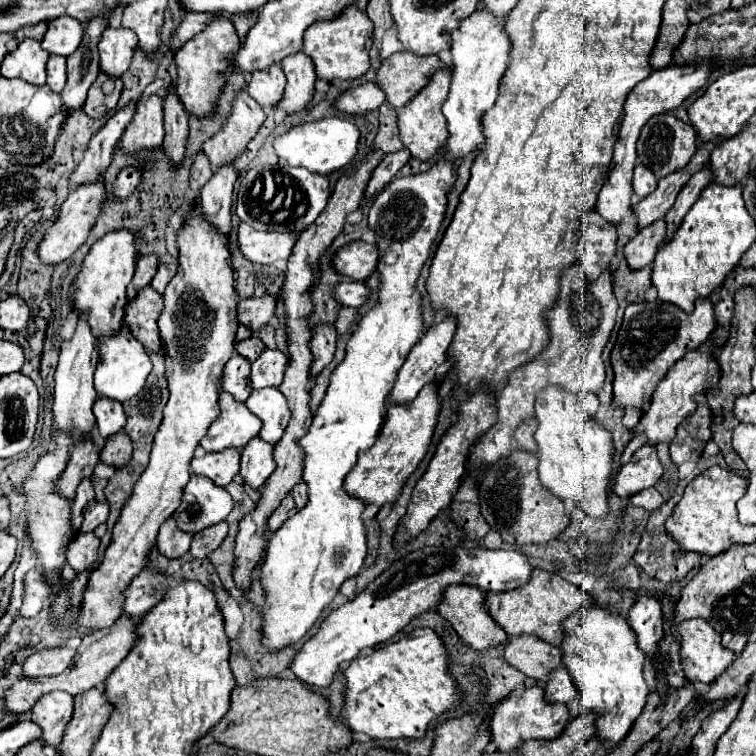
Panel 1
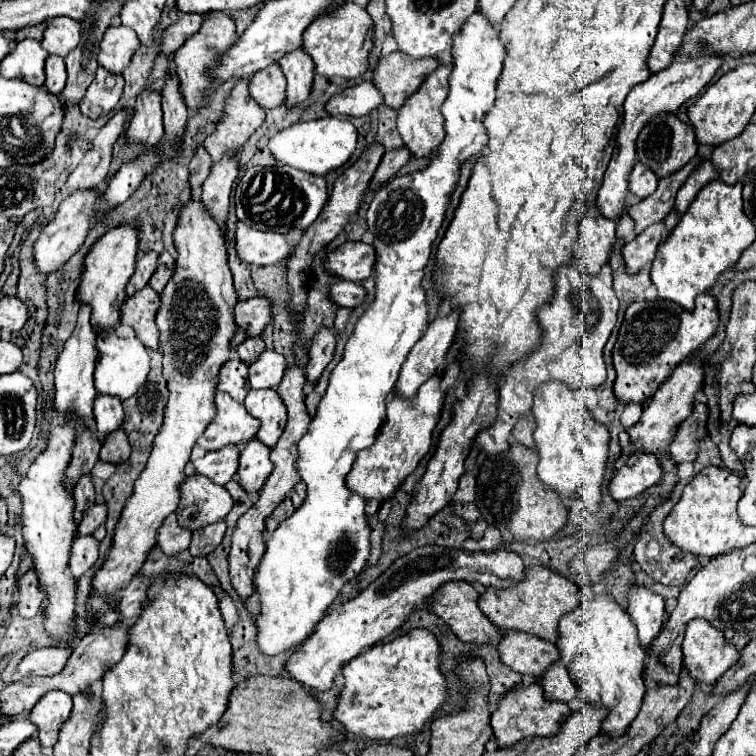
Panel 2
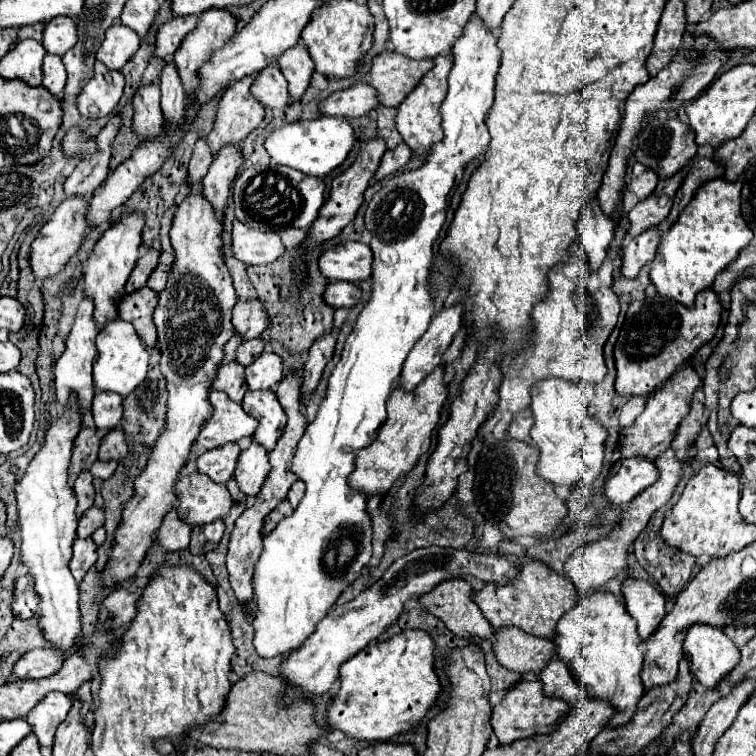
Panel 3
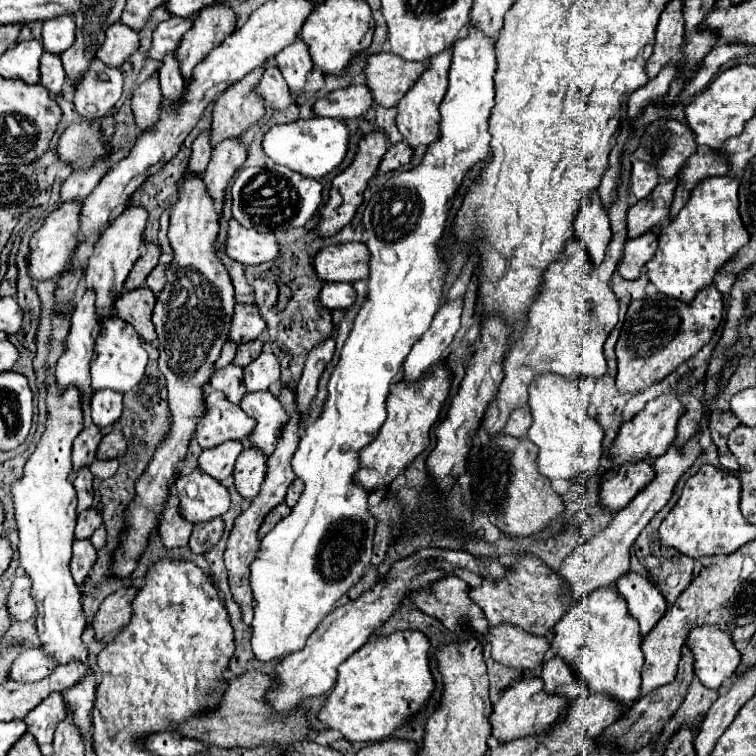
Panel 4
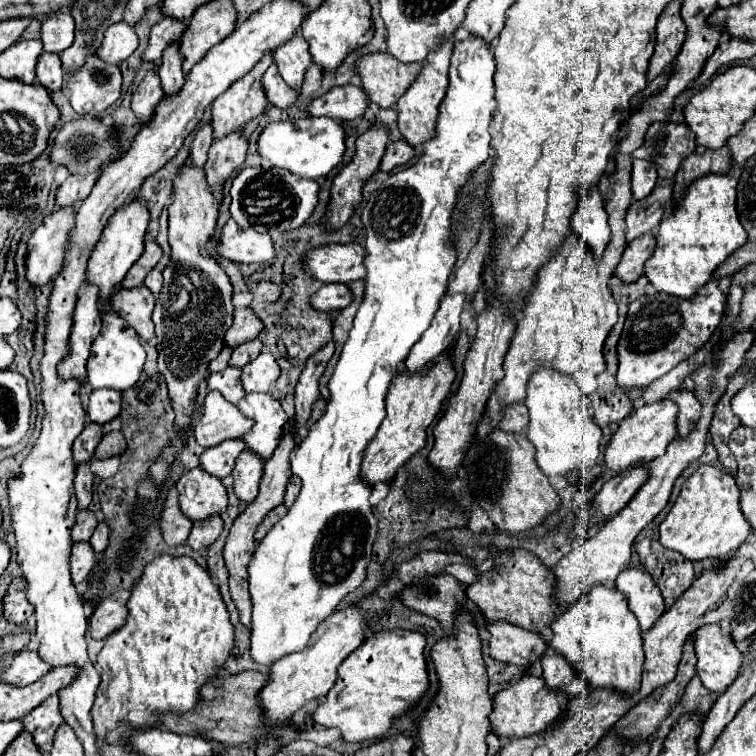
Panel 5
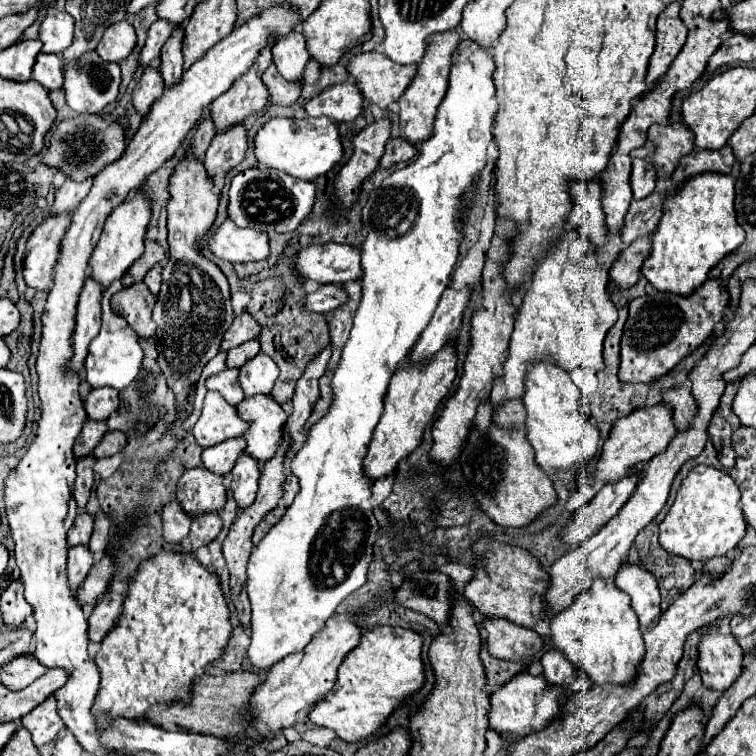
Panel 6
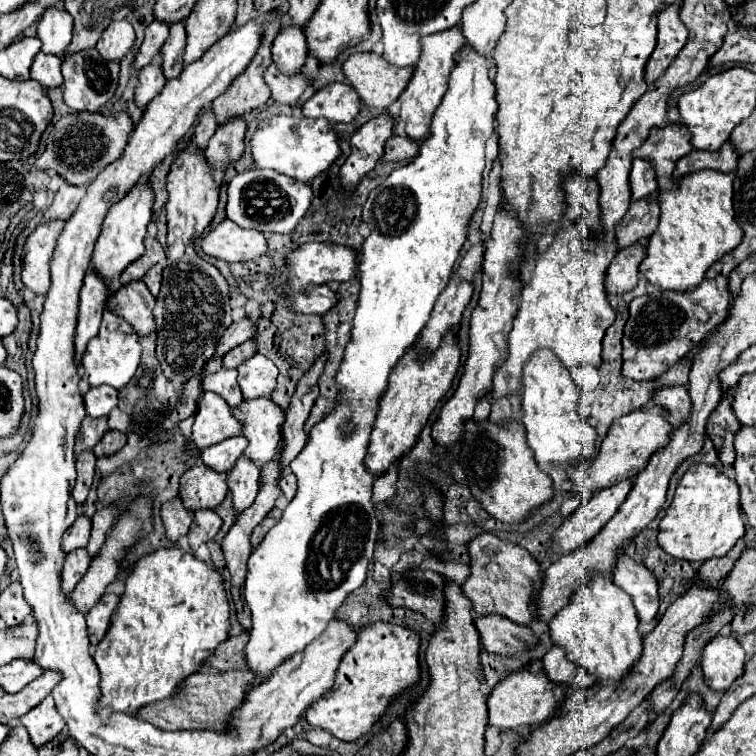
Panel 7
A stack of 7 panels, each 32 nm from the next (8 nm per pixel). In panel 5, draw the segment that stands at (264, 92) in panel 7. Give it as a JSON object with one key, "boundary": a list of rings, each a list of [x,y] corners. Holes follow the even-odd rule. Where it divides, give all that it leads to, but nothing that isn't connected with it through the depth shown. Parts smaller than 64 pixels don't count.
{"boundary":[[[266,56],[262,64],[250,70],[242,80],[236,80],[218,100],[212,104],[212,128],[214,140],[220,140],[232,132],[242,132],[246,124],[266,110],[266,96],[262,96],[260,78],[272,64],[272,56]]]}

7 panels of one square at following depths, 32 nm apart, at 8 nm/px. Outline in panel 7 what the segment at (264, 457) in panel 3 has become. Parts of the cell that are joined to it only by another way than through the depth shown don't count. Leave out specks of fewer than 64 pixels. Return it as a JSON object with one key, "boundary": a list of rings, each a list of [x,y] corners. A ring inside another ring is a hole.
{"boundary":[[[240,456],[236,460],[236,466],[232,468],[230,476],[228,476],[228,486],[232,492],[232,502],[234,502],[234,510],[242,512],[246,510],[260,488],[260,468],[248,460],[246,456]]]}

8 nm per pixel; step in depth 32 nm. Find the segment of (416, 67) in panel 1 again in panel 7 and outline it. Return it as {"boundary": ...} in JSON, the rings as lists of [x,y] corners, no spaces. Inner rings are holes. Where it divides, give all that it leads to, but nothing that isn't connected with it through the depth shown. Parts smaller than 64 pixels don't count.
{"boundary":[[[366,52],[352,54],[344,62],[344,74],[368,108],[386,110],[408,86],[414,66],[396,68],[380,54]]]}

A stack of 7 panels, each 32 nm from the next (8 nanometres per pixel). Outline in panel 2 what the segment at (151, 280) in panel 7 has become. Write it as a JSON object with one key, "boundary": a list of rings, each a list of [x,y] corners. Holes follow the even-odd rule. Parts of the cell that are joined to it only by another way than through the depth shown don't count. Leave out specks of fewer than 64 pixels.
{"boundary":[[[158,264],[158,268],[156,268],[156,272],[154,272],[154,276],[152,276],[152,280],[150,280],[150,286],[158,292],[158,294],[162,294],[162,290],[164,290],[164,286],[168,284],[168,280],[172,278],[172,274],[174,274],[174,264]]]}

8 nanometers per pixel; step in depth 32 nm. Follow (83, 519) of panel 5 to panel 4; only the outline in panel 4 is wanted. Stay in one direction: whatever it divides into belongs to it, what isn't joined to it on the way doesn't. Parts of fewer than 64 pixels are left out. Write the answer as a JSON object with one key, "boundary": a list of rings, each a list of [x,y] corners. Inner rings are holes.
{"boundary":[[[88,508],[86,512],[78,514],[78,524],[76,524],[76,538],[90,538],[94,534],[94,530],[102,524],[102,514],[96,508]]]}

